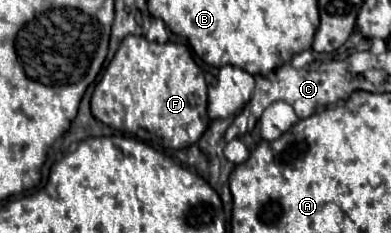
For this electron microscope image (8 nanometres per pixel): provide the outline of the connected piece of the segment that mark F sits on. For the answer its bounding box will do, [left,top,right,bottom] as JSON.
[93,35,211,149]

